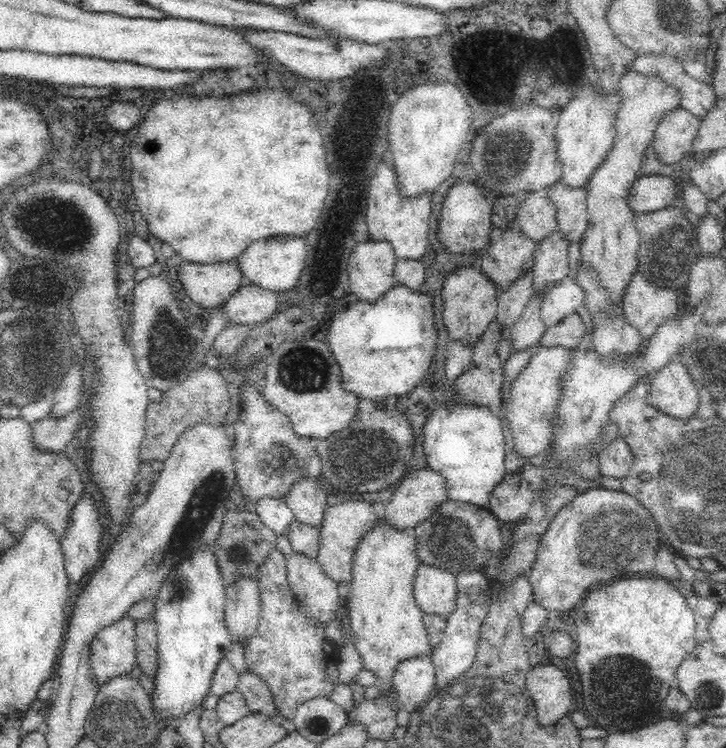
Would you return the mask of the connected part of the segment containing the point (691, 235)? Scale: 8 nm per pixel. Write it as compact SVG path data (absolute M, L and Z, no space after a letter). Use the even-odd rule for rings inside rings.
M668 206L651 213L636 213L638 247L638 273L644 273L646 280L654 285L668 287L673 291L687 286L694 262L700 256L698 226L694 219L678 207Z

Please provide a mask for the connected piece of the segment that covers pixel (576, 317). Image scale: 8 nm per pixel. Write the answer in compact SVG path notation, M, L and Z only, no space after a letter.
M576 312L566 316L554 326L546 327L539 342L544 347L560 345L573 349L579 346L580 340L582 340L582 332L586 327L588 329L588 325L588 323L584 323L582 312Z

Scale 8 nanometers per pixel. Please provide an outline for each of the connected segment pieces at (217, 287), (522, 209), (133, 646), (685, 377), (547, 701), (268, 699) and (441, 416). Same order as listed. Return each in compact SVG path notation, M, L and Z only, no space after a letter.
M238 260L215 263L184 261L179 266L182 288L206 312L208 308L221 306L244 284Z
M538 191L525 194L524 200L519 204L514 223L531 242L537 244L544 242L544 238L550 238L550 234L559 230L554 203L548 195L540 196Z
M122 616L120 620L105 626L99 631L97 638L91 643L90 677L94 677L94 685L105 685L112 677L128 674L136 664L137 642L135 622L130 616Z
M675 359L664 366L652 377L647 392L647 401L656 410L689 421L696 416L700 406L700 397L686 365Z
M540 663L526 676L527 689L533 698L538 727L554 726L570 715L570 682L556 666Z
M248 668L244 669L238 675L236 690L245 699L250 712L262 712L275 720L277 707L272 699L272 691L260 675Z
M442 401L432 410L423 426L426 468L434 469L446 479L446 498L462 501L479 507L486 507L494 487L505 476L505 437L501 420L490 413L484 405L466 405L456 401Z

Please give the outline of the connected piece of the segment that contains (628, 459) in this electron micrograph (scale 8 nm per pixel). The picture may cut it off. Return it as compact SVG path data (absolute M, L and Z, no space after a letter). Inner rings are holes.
M620 432L598 454L600 474L615 476L621 482L629 473L633 462L634 453L630 453L630 445L626 445L626 438L622 437Z

